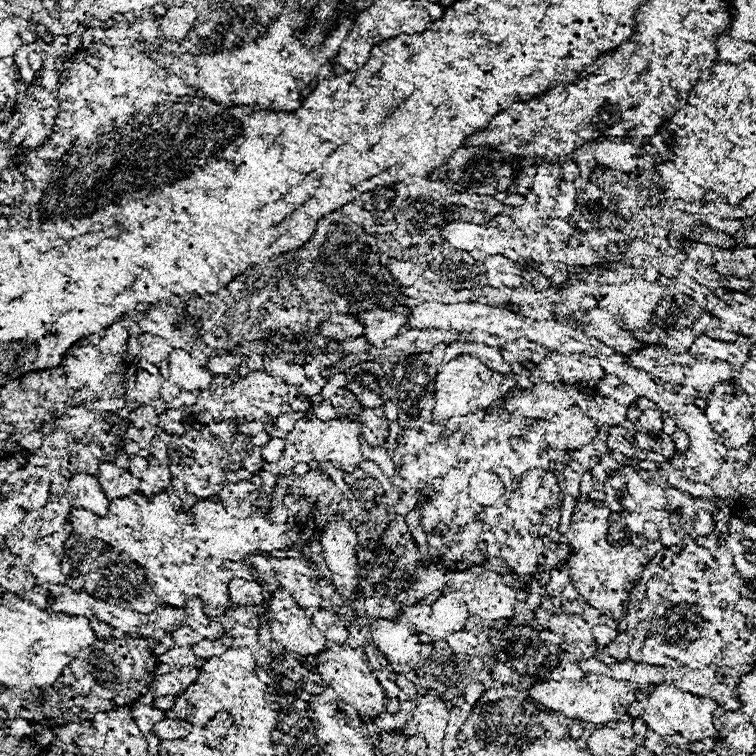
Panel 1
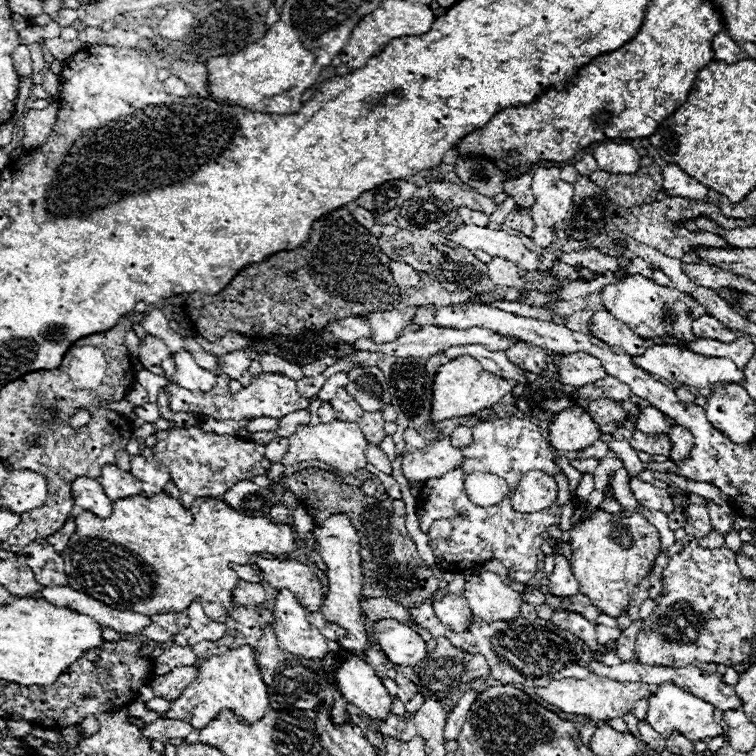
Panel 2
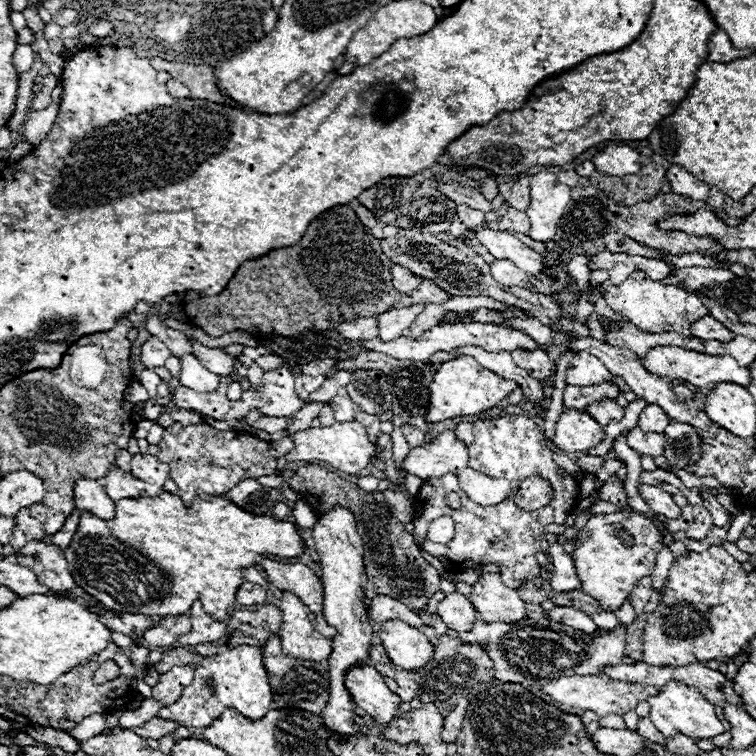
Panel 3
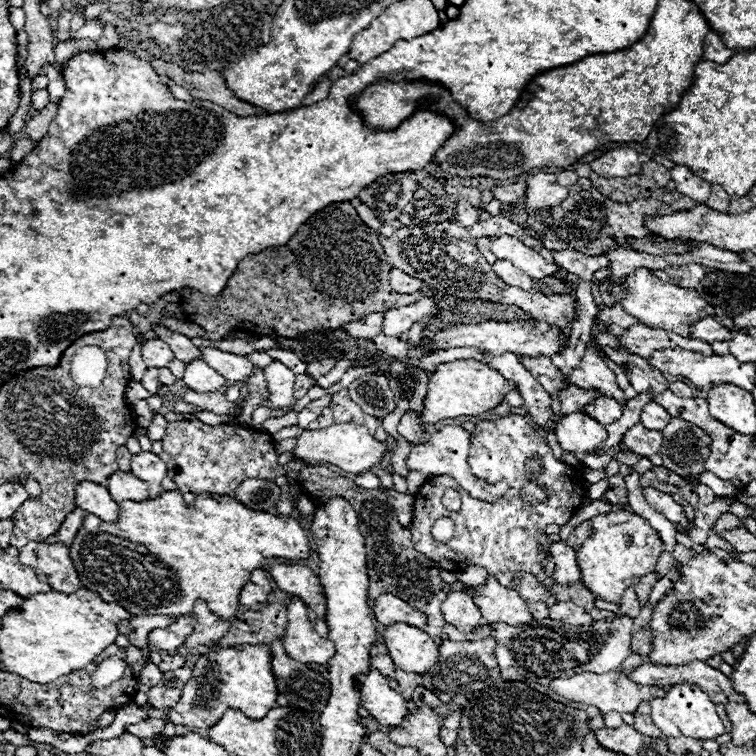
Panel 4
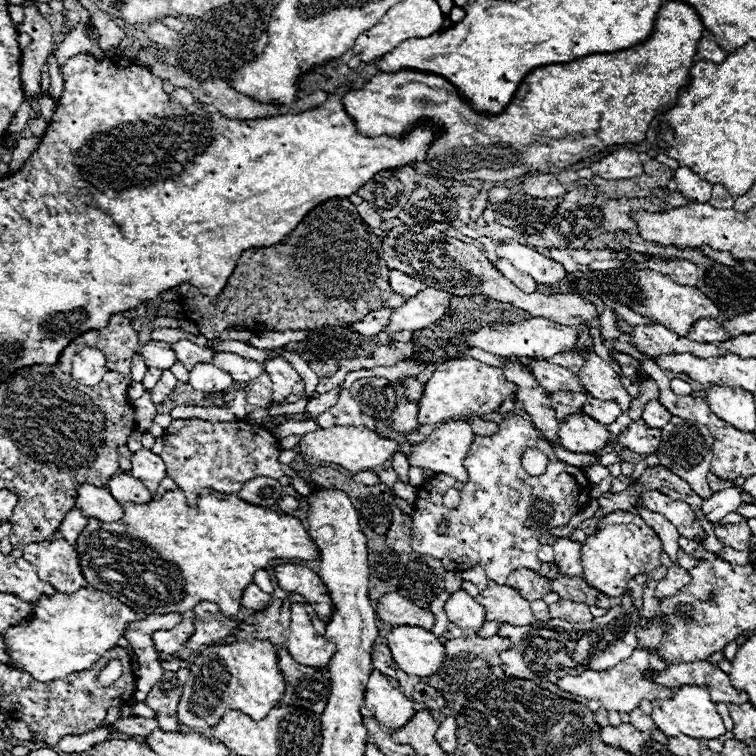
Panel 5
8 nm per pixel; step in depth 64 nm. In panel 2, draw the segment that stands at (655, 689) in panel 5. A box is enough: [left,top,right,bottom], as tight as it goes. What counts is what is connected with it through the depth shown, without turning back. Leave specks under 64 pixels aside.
[536,674,652,722]

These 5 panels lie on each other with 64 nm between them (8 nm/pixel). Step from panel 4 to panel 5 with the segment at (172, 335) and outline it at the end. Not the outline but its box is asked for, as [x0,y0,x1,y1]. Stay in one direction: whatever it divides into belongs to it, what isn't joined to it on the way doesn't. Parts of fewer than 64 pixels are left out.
[172,340,214,372]

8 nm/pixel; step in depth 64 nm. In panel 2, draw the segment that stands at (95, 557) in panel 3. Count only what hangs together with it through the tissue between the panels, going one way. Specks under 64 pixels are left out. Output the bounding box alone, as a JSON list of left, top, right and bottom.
[62,492,298,622]

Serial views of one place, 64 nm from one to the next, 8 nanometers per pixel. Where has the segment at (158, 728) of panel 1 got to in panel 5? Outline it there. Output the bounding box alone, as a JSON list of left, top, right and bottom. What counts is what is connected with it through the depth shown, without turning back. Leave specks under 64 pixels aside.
[102,716,158,736]

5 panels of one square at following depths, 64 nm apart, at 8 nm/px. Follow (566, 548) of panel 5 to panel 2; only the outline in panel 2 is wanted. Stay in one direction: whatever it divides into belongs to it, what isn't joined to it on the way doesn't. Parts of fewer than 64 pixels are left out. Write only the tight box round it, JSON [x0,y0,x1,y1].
[548,548,578,598]

